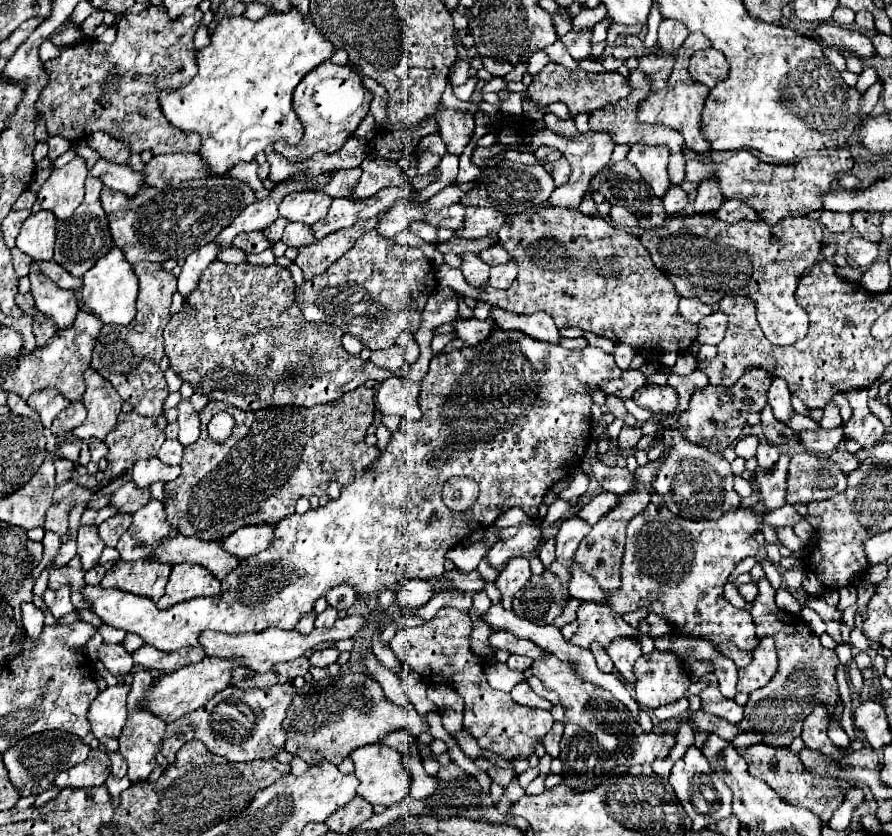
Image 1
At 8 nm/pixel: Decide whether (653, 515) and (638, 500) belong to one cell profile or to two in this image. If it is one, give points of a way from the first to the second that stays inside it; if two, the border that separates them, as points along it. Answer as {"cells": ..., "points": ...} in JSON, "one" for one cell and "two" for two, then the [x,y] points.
{"cells":"two","points":[[620,588],[621,561],[623,561],[628,524],[632,518],[646,510],[653,491]]}

